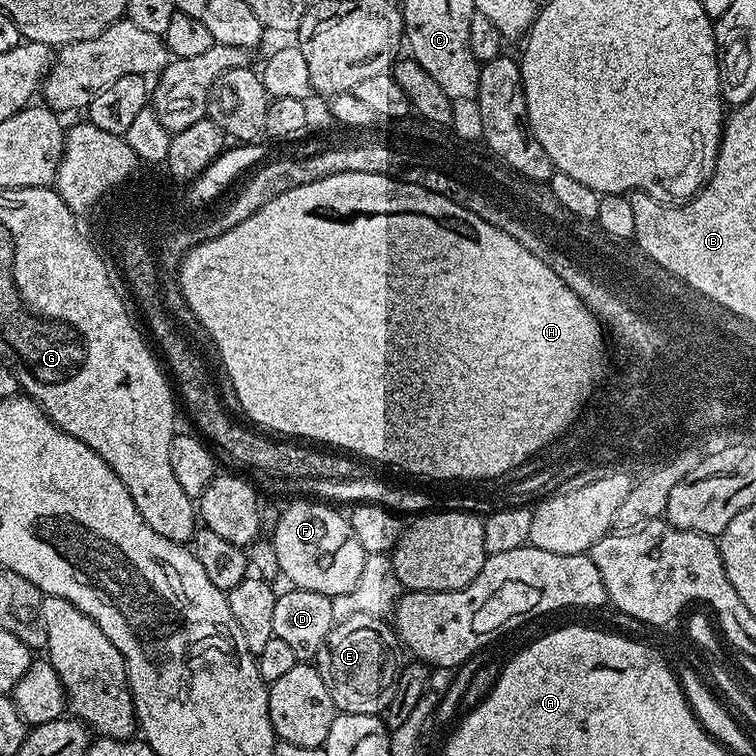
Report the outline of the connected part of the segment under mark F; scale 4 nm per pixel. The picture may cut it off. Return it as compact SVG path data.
M292 498L287 503L288 505L281 510L280 517L277 518L276 525L270 533L274 554L278 554L280 576L288 579L287 583L291 587L314 590L314 594L326 594L333 597L352 590L364 569L366 553L362 550L362 542L354 538L354 530L350 526L347 515L339 507L328 502L321 502L316 498Z

